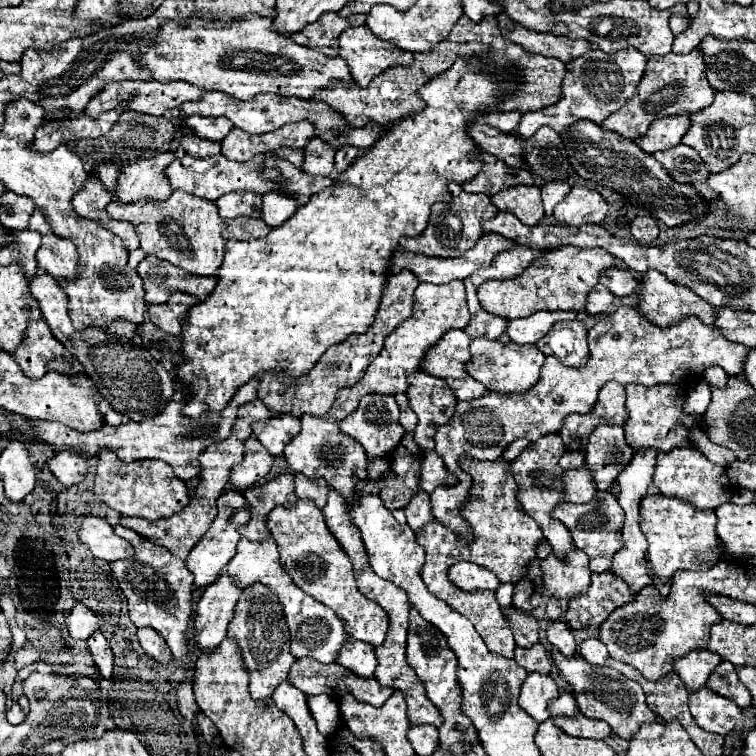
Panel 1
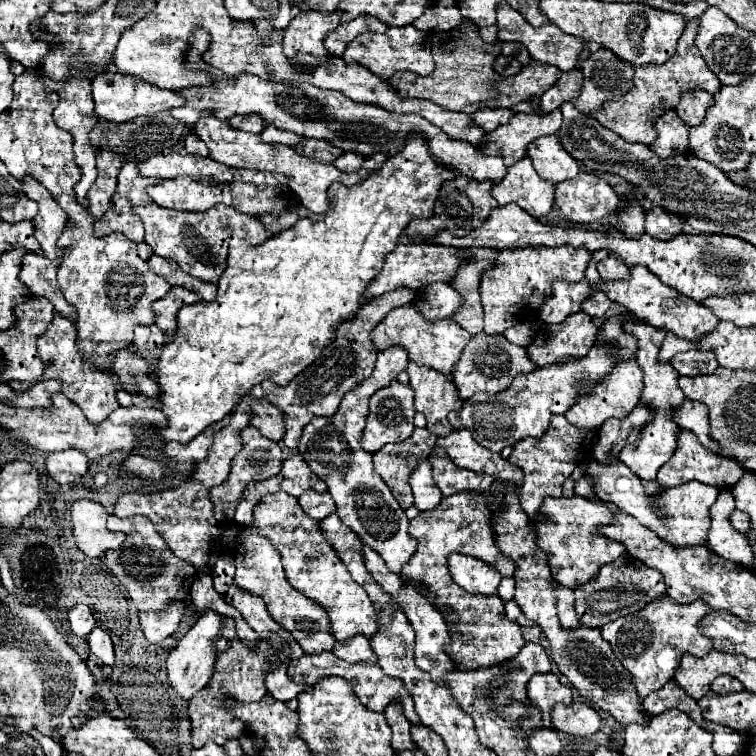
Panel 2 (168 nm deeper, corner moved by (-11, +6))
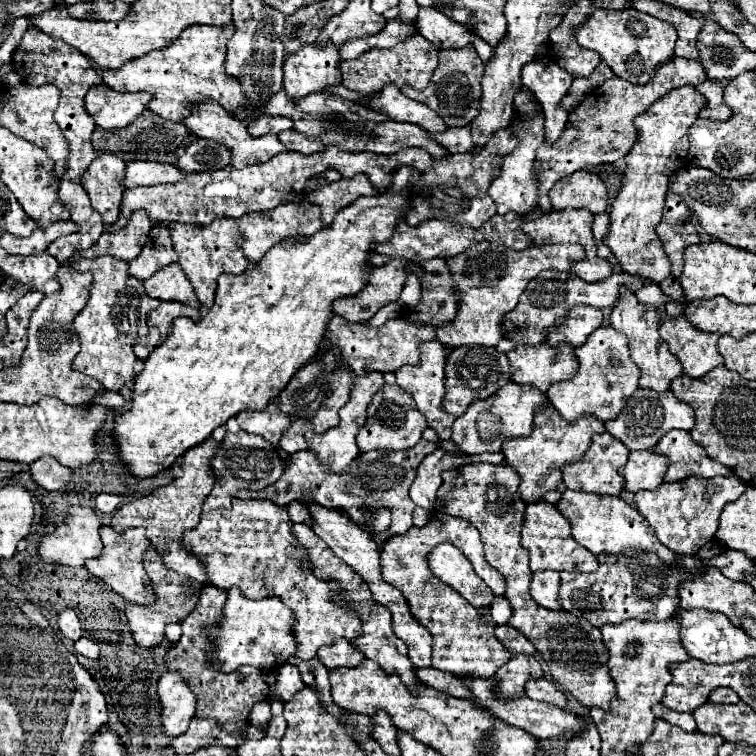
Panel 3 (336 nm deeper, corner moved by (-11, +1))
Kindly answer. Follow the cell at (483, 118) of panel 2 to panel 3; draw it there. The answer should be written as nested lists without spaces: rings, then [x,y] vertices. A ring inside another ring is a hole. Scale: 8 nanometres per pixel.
[[[471,125],[465,127],[449,127],[441,135],[431,135],[439,145],[443,145],[449,153],[465,153],[471,151],[473,147],[473,135],[471,135]]]

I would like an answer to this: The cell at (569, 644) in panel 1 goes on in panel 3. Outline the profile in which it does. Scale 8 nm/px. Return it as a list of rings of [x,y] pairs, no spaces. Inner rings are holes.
[[[535,571],[531,581],[533,599],[547,609],[561,609],[559,603],[559,573],[555,571]]]

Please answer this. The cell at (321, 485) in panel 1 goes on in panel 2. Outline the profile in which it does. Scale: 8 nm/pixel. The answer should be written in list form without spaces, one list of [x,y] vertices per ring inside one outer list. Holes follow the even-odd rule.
[[[307,490],[299,496],[299,506],[305,510],[305,514],[313,520],[323,520],[329,514],[335,512],[335,504],[331,502],[331,494],[315,494],[315,490]]]

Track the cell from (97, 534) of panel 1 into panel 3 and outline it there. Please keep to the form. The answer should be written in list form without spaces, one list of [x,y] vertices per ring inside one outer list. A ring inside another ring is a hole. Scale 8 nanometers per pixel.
[[[73,505],[63,521],[61,527],[57,527],[51,535],[45,535],[39,543],[39,557],[47,563],[61,563],[61,565],[71,565],[71,567],[83,567],[87,559],[99,557],[103,551],[103,543],[99,539],[99,527],[101,521],[91,507],[81,507]]]

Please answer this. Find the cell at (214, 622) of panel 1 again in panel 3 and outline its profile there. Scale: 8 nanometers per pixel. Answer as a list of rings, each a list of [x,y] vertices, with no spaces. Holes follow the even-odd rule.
[[[167,671],[159,679],[157,685],[159,701],[163,707],[163,731],[171,737],[177,737],[185,733],[191,717],[195,715],[195,693],[187,683],[183,683],[183,677],[177,671]]]

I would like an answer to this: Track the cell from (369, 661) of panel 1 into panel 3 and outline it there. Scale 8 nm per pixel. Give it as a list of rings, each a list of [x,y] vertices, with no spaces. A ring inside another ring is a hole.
[[[337,639],[333,645],[321,647],[317,657],[327,669],[357,667],[365,659],[365,655],[355,651],[355,647],[351,647],[351,643],[347,639]]]

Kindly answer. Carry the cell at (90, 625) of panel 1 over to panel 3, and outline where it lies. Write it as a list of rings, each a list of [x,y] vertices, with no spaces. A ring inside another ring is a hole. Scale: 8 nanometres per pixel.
[[[65,609],[59,619],[57,619],[57,627],[61,629],[61,633],[71,639],[71,641],[79,641],[83,637],[83,627],[81,621],[77,617],[77,613],[73,609]]]

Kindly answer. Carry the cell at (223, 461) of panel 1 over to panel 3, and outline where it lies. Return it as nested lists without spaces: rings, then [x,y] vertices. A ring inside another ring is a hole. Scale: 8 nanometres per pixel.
[[[213,437],[203,441],[201,445],[195,445],[187,451],[181,463],[181,475],[173,479],[171,485],[159,487],[153,493],[139,497],[131,503],[121,505],[113,513],[113,529],[125,531],[129,527],[145,527],[147,539],[153,541],[153,547],[159,547],[159,555],[163,555],[163,563],[171,567],[171,571],[177,571],[179,575],[185,575],[189,579],[195,579],[203,585],[207,585],[207,569],[203,567],[203,561],[199,561],[197,555],[191,555],[191,551],[185,551],[183,547],[183,531],[189,531],[197,527],[201,519],[201,505],[205,497],[211,493],[211,487],[215,485],[215,475],[211,475],[211,459],[215,451],[219,449],[221,441],[215,441]]]

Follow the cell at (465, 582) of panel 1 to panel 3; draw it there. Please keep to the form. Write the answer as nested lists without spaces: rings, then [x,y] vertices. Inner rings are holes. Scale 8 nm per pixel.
[[[451,543],[437,545],[429,553],[429,567],[435,573],[435,577],[439,577],[443,583],[459,591],[461,597],[467,599],[473,607],[489,607],[495,599],[495,595],[483,583],[483,579],[475,575],[465,555]]]

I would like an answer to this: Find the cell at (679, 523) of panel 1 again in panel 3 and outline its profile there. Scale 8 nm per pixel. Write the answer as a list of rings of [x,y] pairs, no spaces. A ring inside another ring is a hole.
[[[607,433],[595,435],[589,451],[585,453],[585,457],[577,463],[571,463],[571,465],[563,467],[563,483],[567,485],[567,489],[575,489],[575,491],[621,497],[623,477],[619,475],[619,469],[627,463],[627,455],[629,455],[627,447],[623,447],[623,443],[611,439],[611,435],[607,435]]]

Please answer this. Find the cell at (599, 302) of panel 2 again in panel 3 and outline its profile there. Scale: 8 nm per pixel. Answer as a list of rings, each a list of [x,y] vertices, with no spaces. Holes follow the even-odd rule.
[[[577,305],[569,311],[569,317],[563,327],[555,327],[547,335],[547,343],[561,343],[567,341],[573,347],[579,347],[585,343],[585,339],[601,325],[603,311],[589,305]]]

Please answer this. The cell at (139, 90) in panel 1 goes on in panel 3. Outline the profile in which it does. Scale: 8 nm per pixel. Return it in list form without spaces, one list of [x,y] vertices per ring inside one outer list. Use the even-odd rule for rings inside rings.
[[[91,87],[85,95],[85,107],[103,129],[117,129],[131,125],[143,109],[147,109],[151,95],[147,93],[117,93],[111,87]]]

